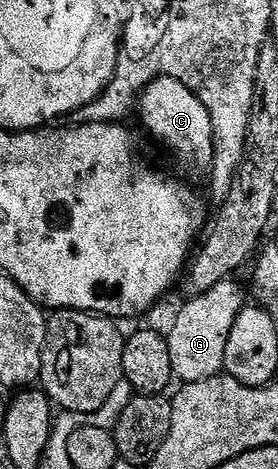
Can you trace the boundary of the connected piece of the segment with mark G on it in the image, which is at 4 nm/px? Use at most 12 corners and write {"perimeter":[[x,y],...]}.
{"perimeter":[[228,279],[187,299],[166,334],[176,382],[224,372],[245,307]]}

